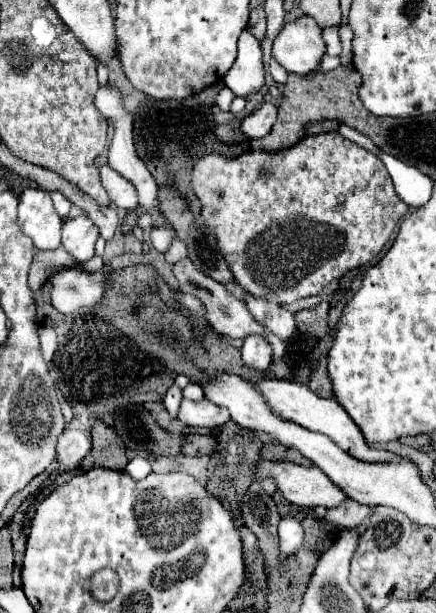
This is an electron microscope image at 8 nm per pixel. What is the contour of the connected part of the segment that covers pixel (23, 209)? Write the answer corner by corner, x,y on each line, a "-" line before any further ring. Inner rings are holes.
27,187
19,195
19,227
27,237
31,237
37,249
57,249
61,245
63,219
57,215
51,203
45,203
45,199
41,197
45,193
45,189
-
35,195
41,199
35,199

